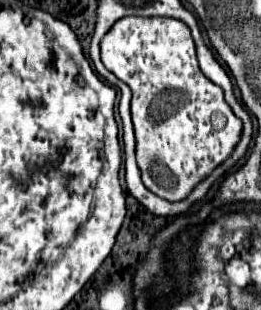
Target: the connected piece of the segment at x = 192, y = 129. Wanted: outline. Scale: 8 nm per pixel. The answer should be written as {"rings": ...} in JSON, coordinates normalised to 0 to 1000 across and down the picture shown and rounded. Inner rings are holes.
{"rings":[[[471,55],[395,119],[387,197],[510,294],[502,371],[525,442],[525,526],[556,603],[640,648],[701,648],[824,539],[885,506],[931,423],[931,397],[893,371],[847,281],[770,235],[724,87],[655,55]],[[816,365],[854,365],[870,377],[870,403],[847,423],[808,410]]]}

